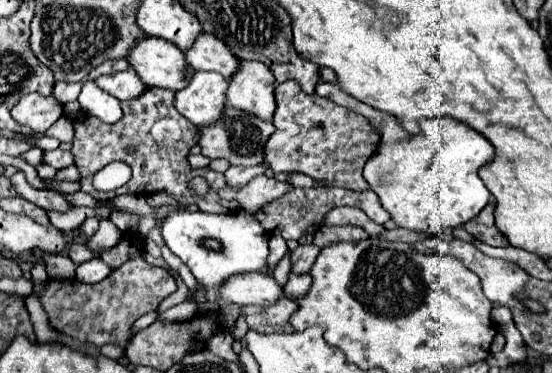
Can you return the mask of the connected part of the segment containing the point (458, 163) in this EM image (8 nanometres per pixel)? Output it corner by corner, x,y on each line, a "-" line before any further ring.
456,118
420,120
420,134
404,142
380,142
376,154
364,166
364,180
370,184
390,212
392,220
410,230
442,234
472,220
492,198
478,170
494,158
494,146

